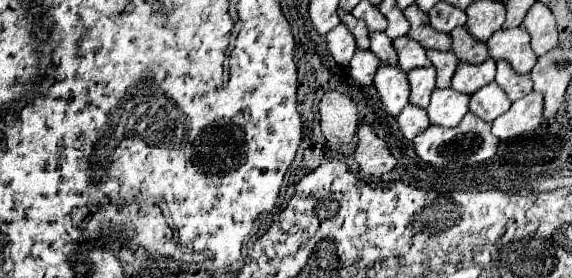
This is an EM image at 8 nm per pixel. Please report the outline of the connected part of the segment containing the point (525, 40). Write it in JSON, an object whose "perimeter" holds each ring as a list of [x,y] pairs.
{"perimeter":[[[522,26],[498,30],[488,40],[488,48],[494,60],[508,60],[512,68],[520,74],[528,74],[538,60],[538,56],[530,48],[530,36]]]}

